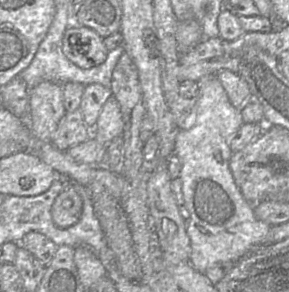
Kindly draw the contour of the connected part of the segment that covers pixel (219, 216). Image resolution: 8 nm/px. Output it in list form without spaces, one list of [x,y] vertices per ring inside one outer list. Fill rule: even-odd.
[[[217,74],[207,75],[197,83],[200,96],[194,124],[179,131],[173,154],[182,164],[180,179],[185,207],[189,212],[186,222],[191,244],[189,262],[205,274],[218,263],[237,262],[251,251],[265,246],[271,226],[256,218],[254,205],[242,196],[230,170],[233,154],[230,142],[244,124],[240,109],[231,104]]]

